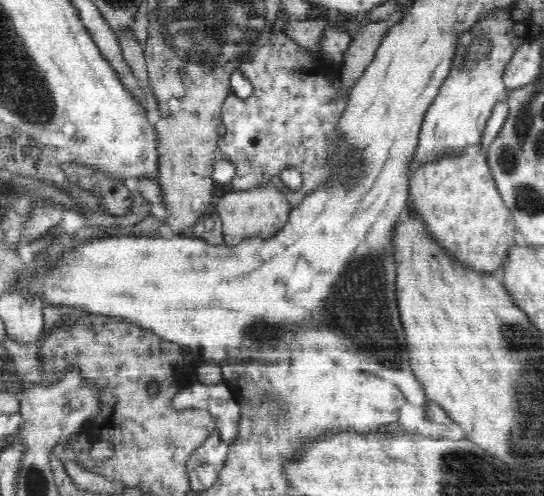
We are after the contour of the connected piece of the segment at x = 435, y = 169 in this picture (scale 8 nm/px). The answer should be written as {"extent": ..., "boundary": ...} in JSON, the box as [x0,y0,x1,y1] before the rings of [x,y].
{"extent":[410,141,520,274],"boundary":[[[480,141],[457,154],[423,164],[410,175],[410,208],[426,224],[428,234],[463,266],[477,272],[500,274],[509,248],[520,242],[515,221],[496,187]]]}

